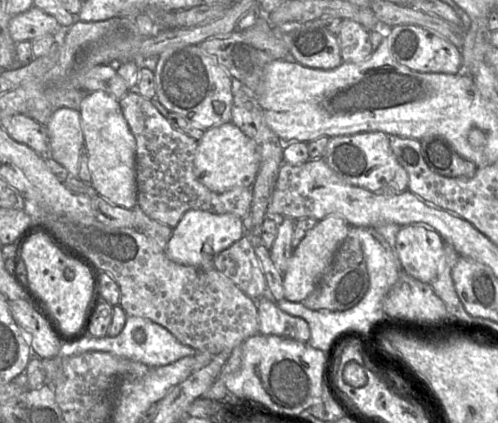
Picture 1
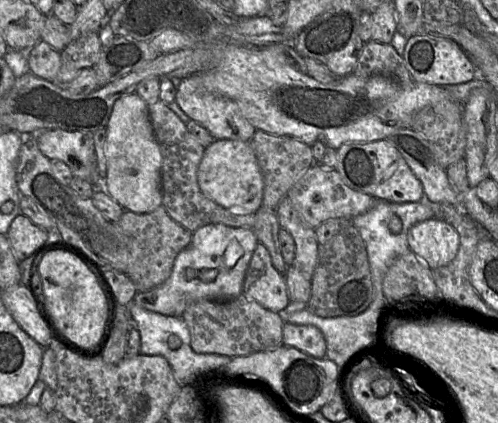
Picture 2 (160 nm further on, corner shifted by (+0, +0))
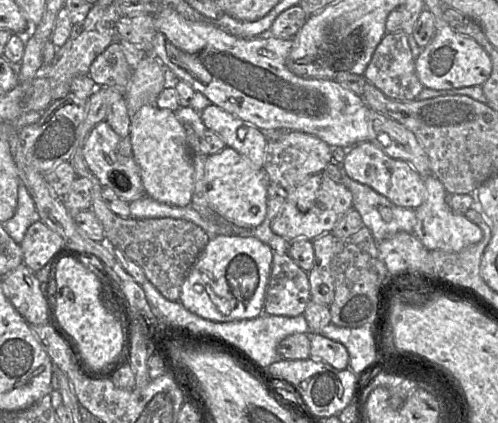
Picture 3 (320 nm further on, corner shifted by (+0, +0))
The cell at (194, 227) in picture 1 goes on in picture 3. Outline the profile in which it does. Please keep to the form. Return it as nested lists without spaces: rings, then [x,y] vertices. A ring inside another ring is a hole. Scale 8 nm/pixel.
[[[217,235],[210,238],[190,268],[179,302],[197,316],[216,322],[248,320],[263,313],[272,249],[255,237]]]

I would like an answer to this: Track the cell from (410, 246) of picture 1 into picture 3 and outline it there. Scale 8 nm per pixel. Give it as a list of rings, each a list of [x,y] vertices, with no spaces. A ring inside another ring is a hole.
[[[434,175],[425,178],[426,198],[421,206],[415,209],[416,223],[413,234],[428,250],[441,250],[445,252],[458,252],[468,246],[479,242],[482,230],[464,214],[453,211],[446,201],[448,195],[442,182]]]

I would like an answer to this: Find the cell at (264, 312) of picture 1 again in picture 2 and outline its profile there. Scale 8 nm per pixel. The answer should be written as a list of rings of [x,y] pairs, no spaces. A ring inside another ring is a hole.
[[[284,323],[283,345],[296,348],[314,358],[326,358],[326,341],[322,332],[312,325]]]

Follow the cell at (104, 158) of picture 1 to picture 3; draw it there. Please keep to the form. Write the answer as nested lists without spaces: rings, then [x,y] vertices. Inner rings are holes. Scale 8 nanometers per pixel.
[[[145,104],[133,116],[129,132],[133,156],[139,166],[140,175],[146,196],[172,206],[190,205],[193,194],[193,165],[186,141],[184,124],[176,117],[175,112],[161,109],[155,104]]]

